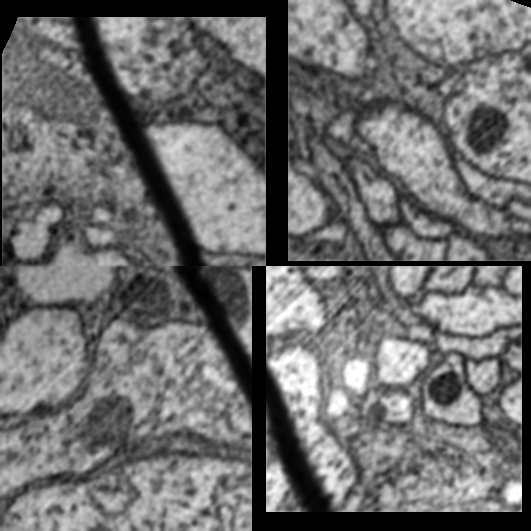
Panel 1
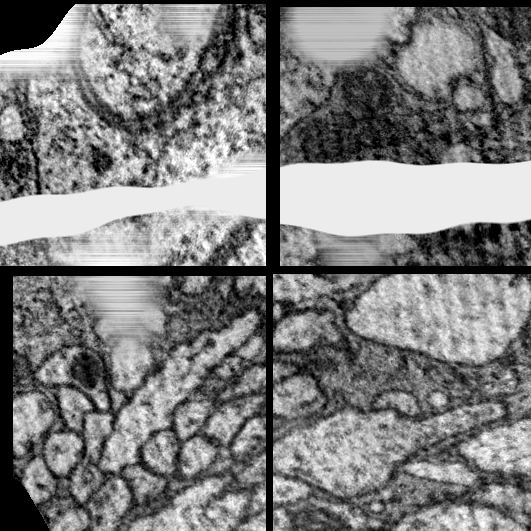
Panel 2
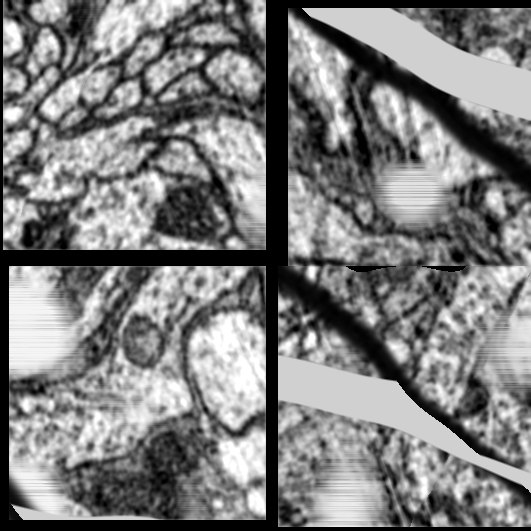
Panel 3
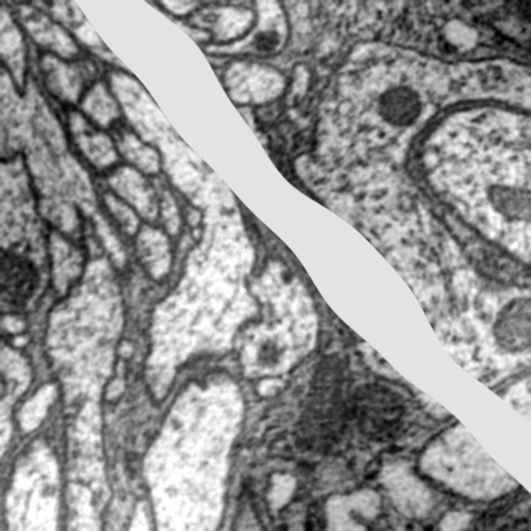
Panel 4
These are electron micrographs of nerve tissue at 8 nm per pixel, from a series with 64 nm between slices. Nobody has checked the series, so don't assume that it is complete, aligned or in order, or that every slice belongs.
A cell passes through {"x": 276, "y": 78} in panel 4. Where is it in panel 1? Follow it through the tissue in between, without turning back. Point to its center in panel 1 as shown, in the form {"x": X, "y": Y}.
{"x": 399, "y": 359}

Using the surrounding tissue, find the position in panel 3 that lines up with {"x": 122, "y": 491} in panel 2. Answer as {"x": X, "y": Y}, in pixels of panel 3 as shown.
{"x": 31, "y": 141}

